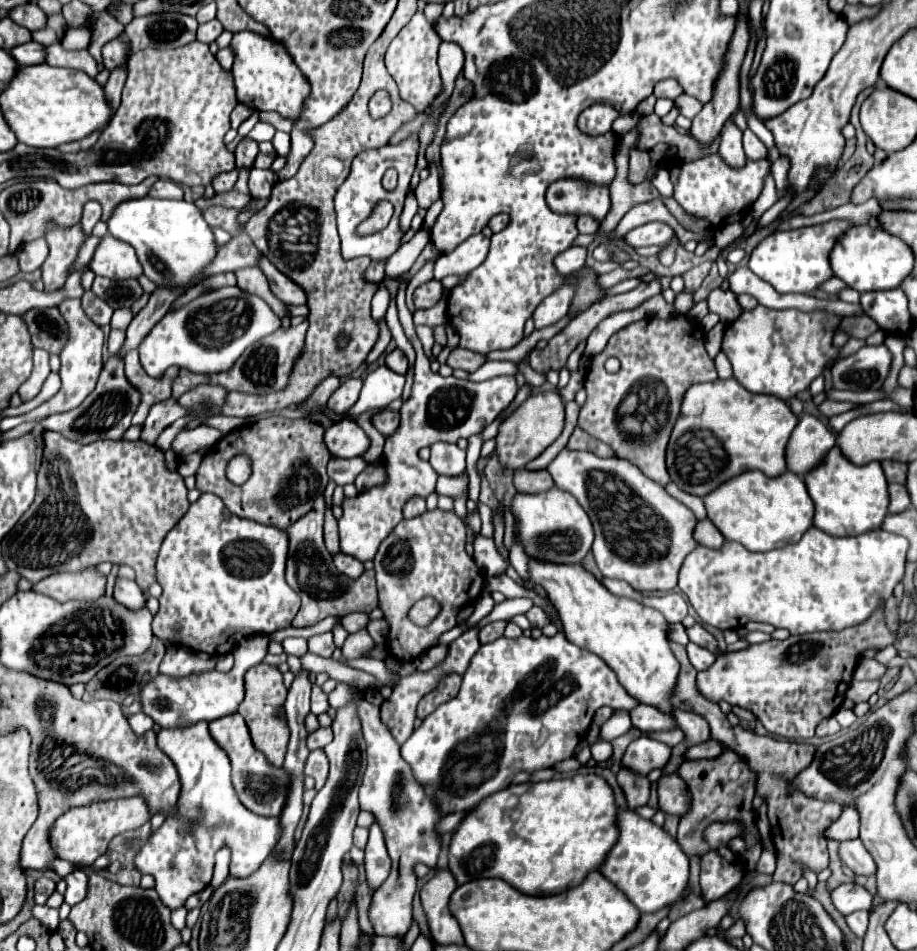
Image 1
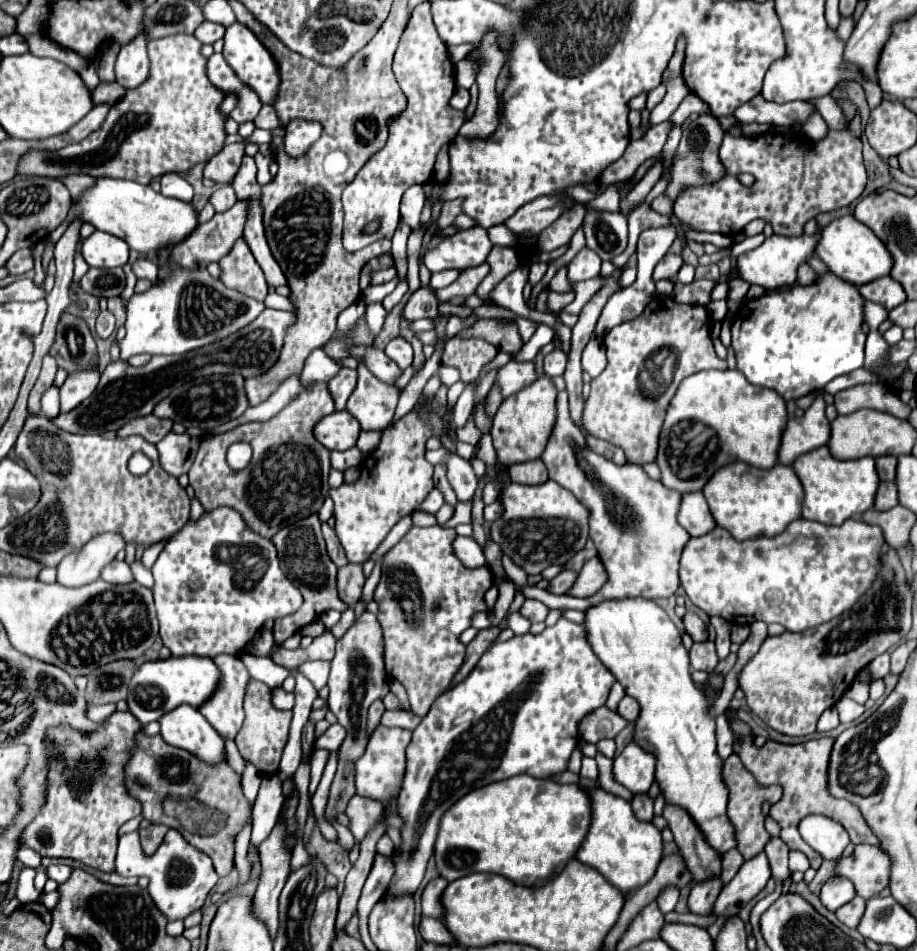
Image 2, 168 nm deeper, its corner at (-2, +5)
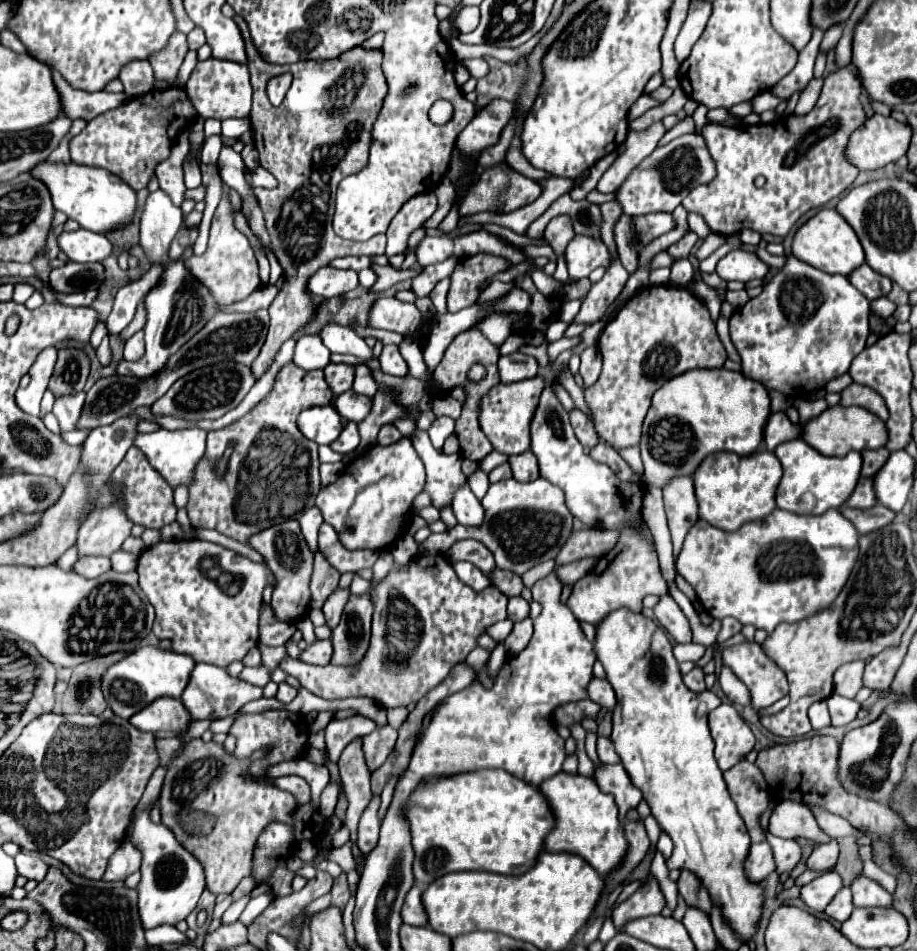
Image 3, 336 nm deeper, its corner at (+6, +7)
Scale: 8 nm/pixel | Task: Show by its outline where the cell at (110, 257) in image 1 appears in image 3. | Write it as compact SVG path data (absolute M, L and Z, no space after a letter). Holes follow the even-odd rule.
M84 228L70 234L64 232L58 238L58 246L72 262L102 262L112 254L112 244L106 236Z

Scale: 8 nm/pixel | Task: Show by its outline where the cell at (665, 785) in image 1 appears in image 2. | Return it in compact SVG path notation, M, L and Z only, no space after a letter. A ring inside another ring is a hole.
M670 804L664 808L664 818L674 834L680 858L684 858L686 868L694 874L694 884L718 878L722 872L722 858L706 844L694 820L684 810Z

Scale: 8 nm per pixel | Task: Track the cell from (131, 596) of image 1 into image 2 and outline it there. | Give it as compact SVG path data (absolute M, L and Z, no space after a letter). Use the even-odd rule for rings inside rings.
M112 560L108 566L104 566L100 578L110 584L128 584L134 580L130 566L126 562L118 562L118 560Z

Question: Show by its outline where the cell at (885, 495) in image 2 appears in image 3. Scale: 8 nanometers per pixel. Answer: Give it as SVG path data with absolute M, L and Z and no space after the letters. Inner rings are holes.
M860 478L860 484L856 486L856 492L852 492L852 500L848 500L846 506L850 508L872 508L876 504L876 492L874 492L874 480L872 478Z

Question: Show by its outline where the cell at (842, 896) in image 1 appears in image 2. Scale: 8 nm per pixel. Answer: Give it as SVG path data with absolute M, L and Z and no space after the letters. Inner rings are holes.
M834 876L830 878L822 890L820 890L820 902L830 910L830 912L836 912L840 906L844 906L846 902L850 902L852 898L856 896L854 892L854 886L848 878L842 878L842 876Z

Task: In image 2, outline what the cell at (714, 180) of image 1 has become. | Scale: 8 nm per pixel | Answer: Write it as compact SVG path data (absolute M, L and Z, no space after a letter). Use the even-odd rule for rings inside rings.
M836 100L844 112L846 126L842 130L828 130L828 134L818 142L804 142L802 138L790 138L778 132L766 132L760 136L732 136L724 134L720 146L720 160L726 166L726 178L712 186L688 188L674 202L674 214L684 224L704 230L720 232L726 236L738 236L744 226L756 218L762 218L766 224L772 224L774 232L780 236L800 236L804 234L804 224L820 212L832 212L854 202L866 186L866 168L862 160L862 140L850 130L850 120L856 116L856 106L850 100ZM748 172L756 178L752 186L744 186L738 180L738 174Z

